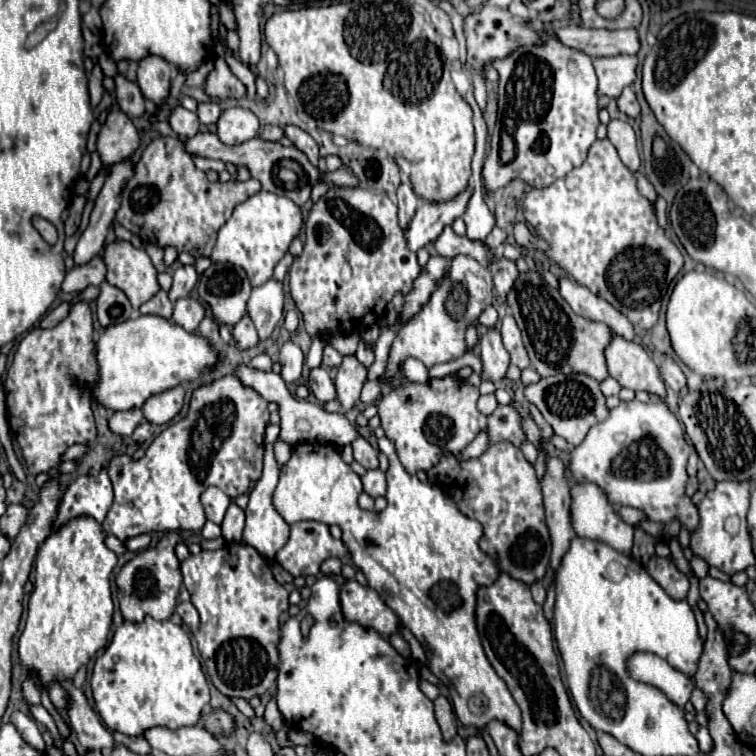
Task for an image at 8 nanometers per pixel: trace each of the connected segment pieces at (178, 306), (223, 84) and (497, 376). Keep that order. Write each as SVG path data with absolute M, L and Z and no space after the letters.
M182 298L174 304L172 322L182 326L186 332L194 332L204 318L204 306L196 298Z
M216 58L216 66L210 72L208 80L206 80L206 92L212 98L244 98L246 96L246 86L230 72L228 64L224 62L224 58Z
M488 330L480 338L480 358L482 358L482 378L494 384L506 378L510 356L502 344L498 330Z

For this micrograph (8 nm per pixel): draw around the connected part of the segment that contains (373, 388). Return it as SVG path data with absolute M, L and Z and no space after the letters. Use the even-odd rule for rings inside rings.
M366 380L362 387L360 400L361 402L364 402L364 404L372 404L372 402L376 402L378 396L380 396L380 386L374 384L375 381L377 380Z

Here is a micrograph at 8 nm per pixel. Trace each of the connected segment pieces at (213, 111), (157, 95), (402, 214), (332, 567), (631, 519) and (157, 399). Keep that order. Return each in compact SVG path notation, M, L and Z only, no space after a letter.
M202 102L202 104L198 104L198 110L196 110L202 124L214 124L220 118L220 112L222 110L220 110L218 102Z
M146 56L138 62L138 86L146 100L156 106L170 94L170 64L160 56Z
M402 176L402 184L398 186L396 196L398 196L398 220L400 220L400 226L406 228L408 222L412 220L412 216L416 212L416 204L418 204L418 198L412 190L408 176Z
M328 558L326 562L322 562L322 574L326 576L338 576L340 570L342 570L342 562L338 558Z
M620 506L620 508L616 510L616 514L618 514L626 524L630 524L630 526L634 526L636 522L640 522L640 520L644 518L644 514L642 514L640 510L636 510L636 508L628 508L628 506Z
M176 386L176 388L170 388L168 392L150 396L144 402L142 412L144 412L144 418L152 424L166 424L180 412L182 402L184 402L184 388Z

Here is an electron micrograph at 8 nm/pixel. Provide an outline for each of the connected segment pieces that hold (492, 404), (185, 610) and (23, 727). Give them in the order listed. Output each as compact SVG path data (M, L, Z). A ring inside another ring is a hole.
M494 394L481 395L477 402L478 410L484 415L490 415L497 408L498 402Z
M178 602L176 612L182 616L184 624L190 628L190 632L196 632L196 630L198 630L200 616L198 616L198 610L194 608L194 604L192 604L192 602Z
M14 712L14 714L12 714L12 718L10 718L10 722L16 726L16 730L20 732L20 736L22 736L30 746L34 746L36 750L44 752L44 748L46 748L46 746L44 746L42 734L40 734L40 730L38 730L36 722L34 722L28 714Z

